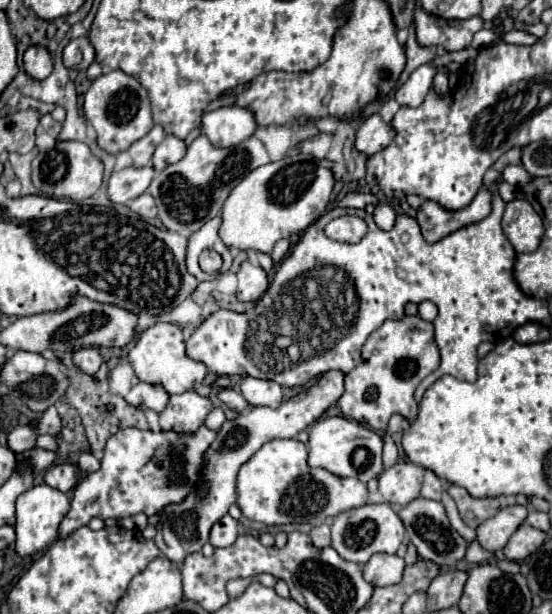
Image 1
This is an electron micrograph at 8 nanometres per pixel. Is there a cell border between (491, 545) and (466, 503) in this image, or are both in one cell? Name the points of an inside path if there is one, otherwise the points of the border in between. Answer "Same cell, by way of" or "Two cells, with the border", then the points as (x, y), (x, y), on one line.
Two cells, with the border (476, 530), (480, 523), (493, 517), (503, 508), (515, 504), (528, 507)

